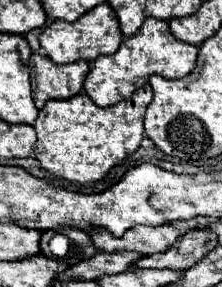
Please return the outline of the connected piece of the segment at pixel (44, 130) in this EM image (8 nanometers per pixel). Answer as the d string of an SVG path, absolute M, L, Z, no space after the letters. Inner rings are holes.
M145 83L129 99L107 109L97 107L85 93L71 99L47 101L35 121L37 149L35 159L53 175L77 183L93 183L103 179L109 169L139 149L143 139L143 115L151 103L153 91Z

